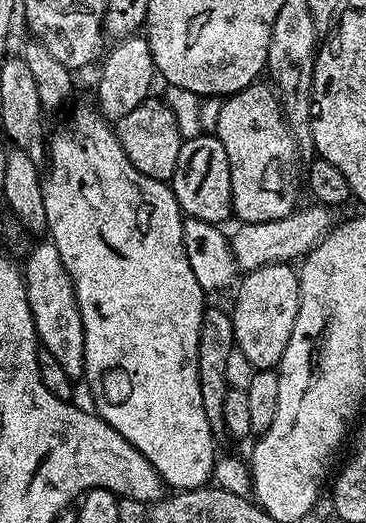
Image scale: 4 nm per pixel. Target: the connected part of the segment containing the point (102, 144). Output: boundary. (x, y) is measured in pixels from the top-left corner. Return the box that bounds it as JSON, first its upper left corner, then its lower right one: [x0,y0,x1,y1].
[42,106,218,492]

